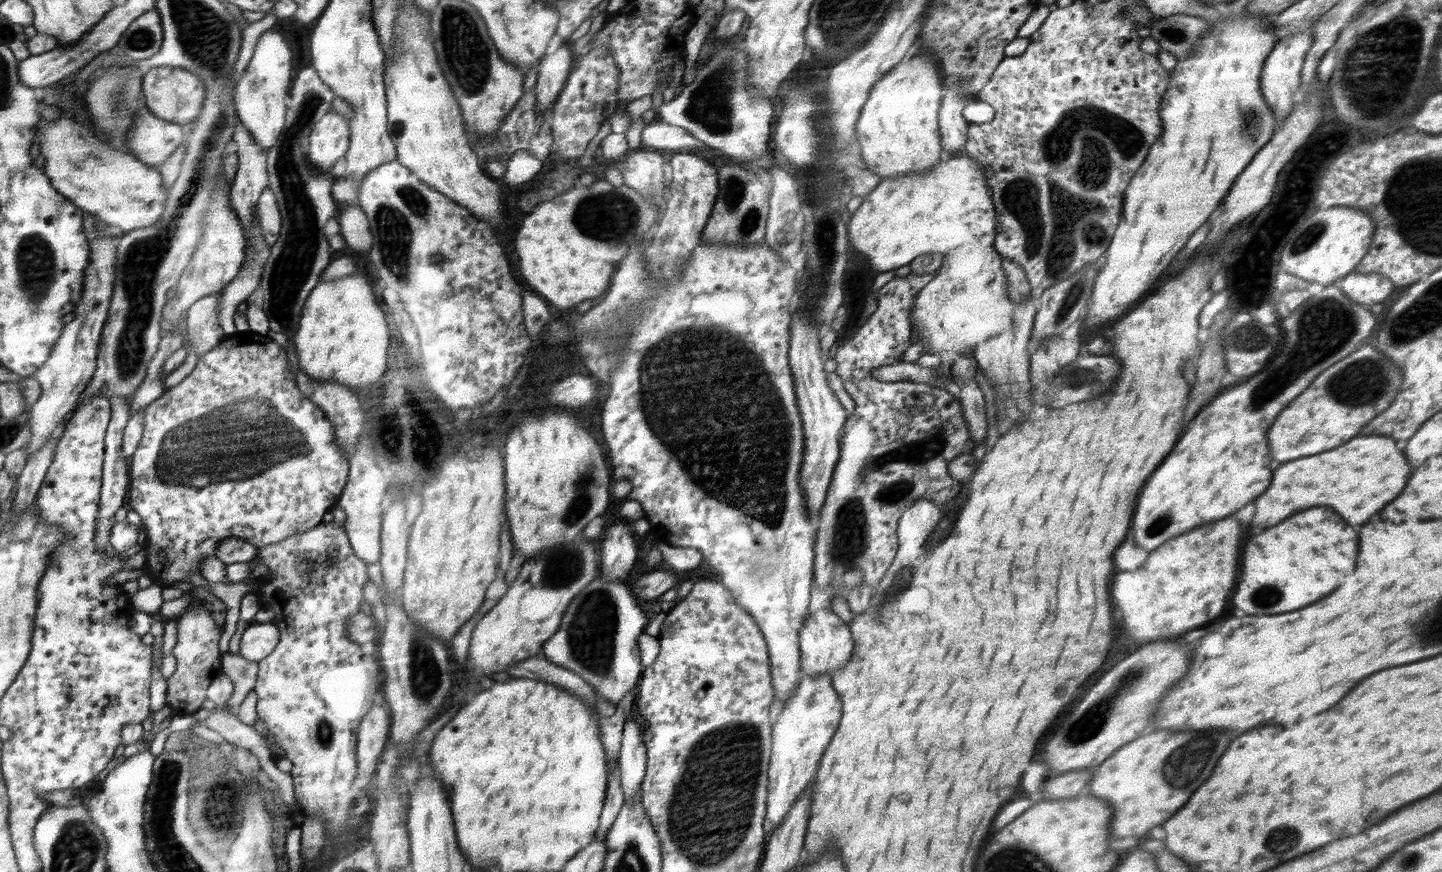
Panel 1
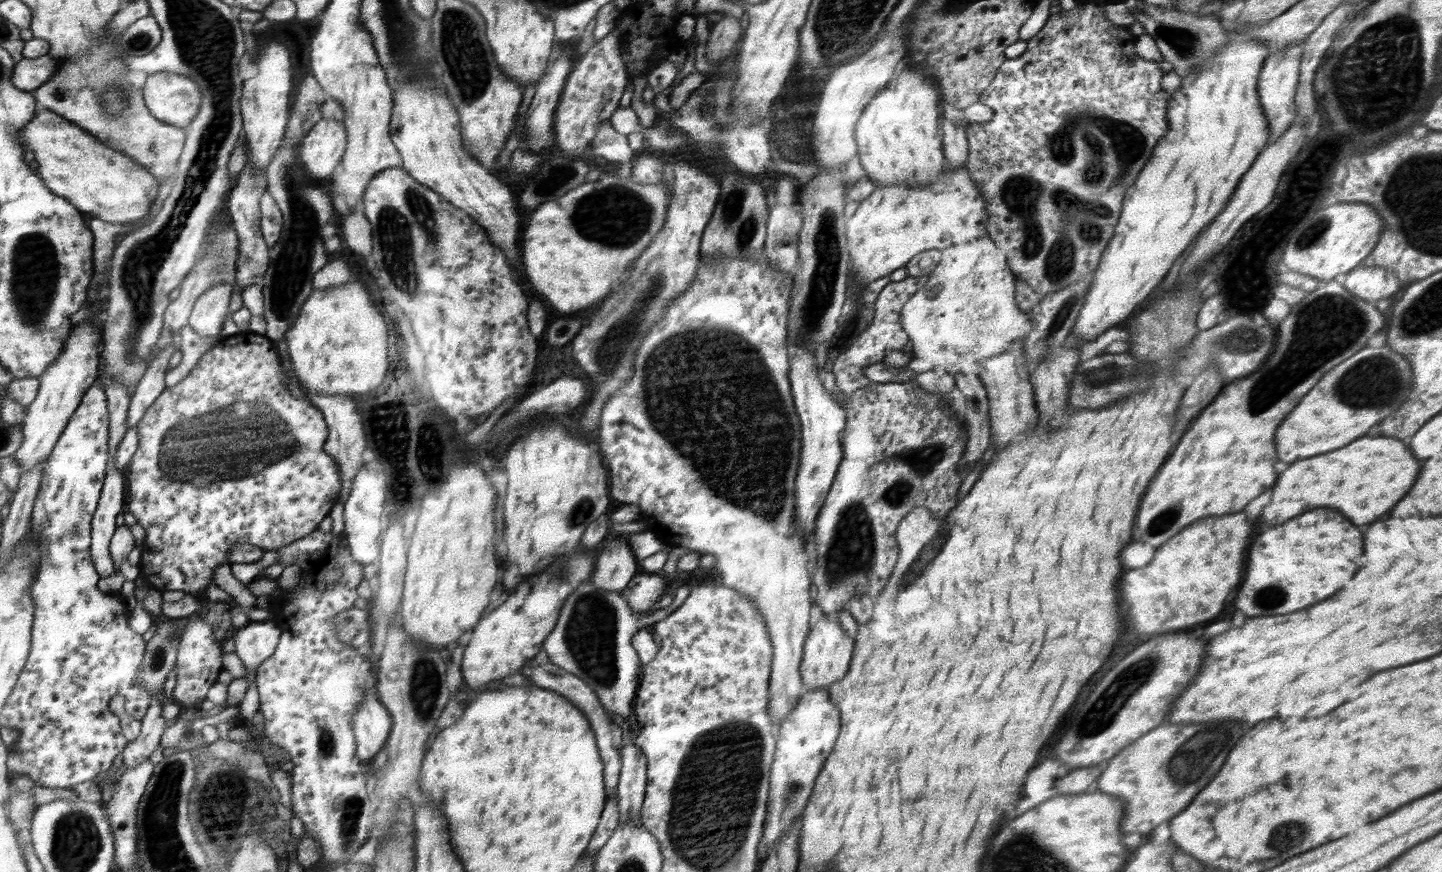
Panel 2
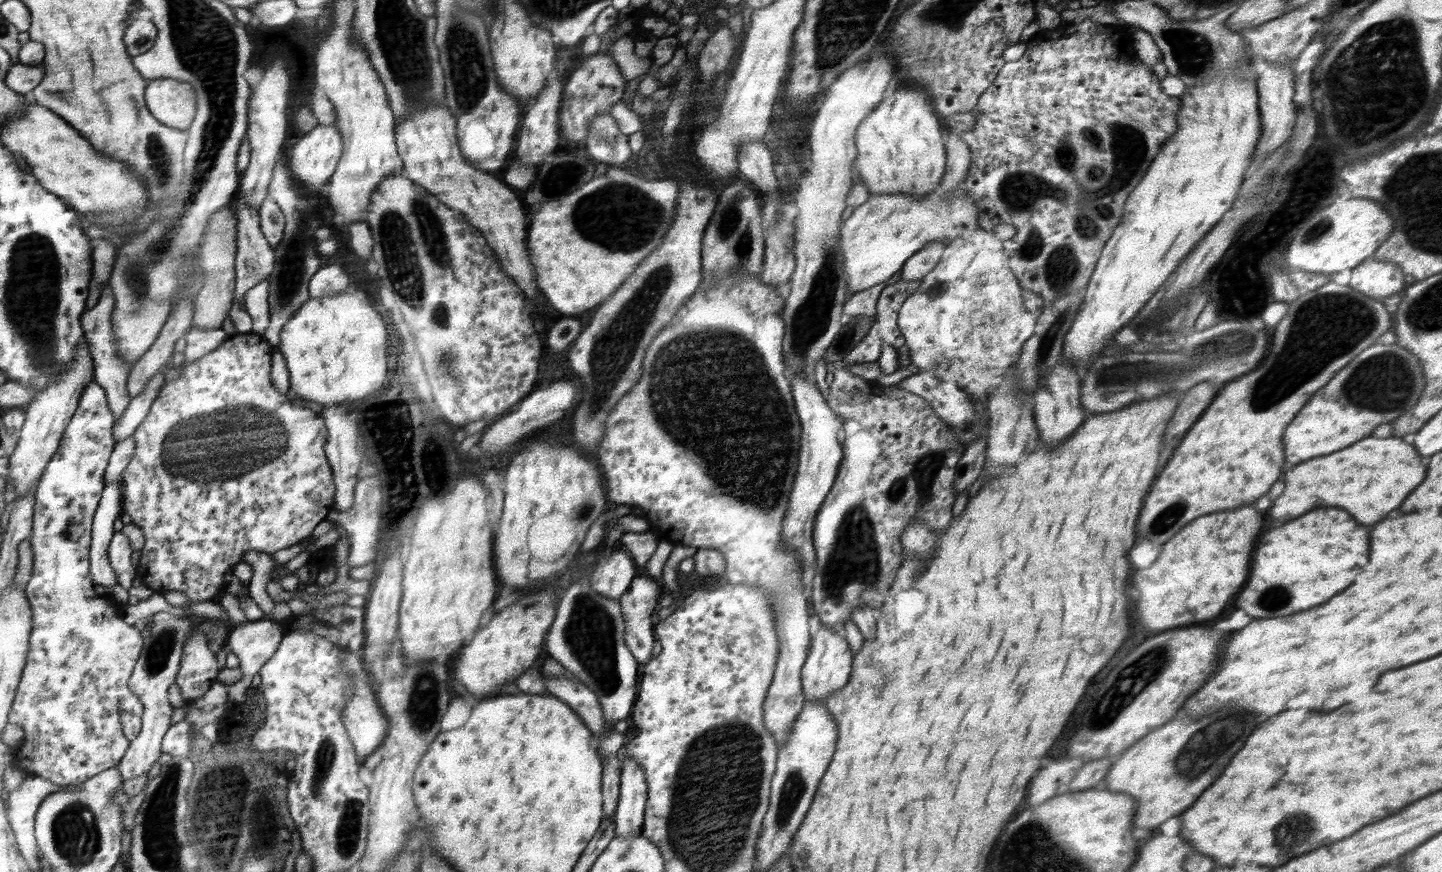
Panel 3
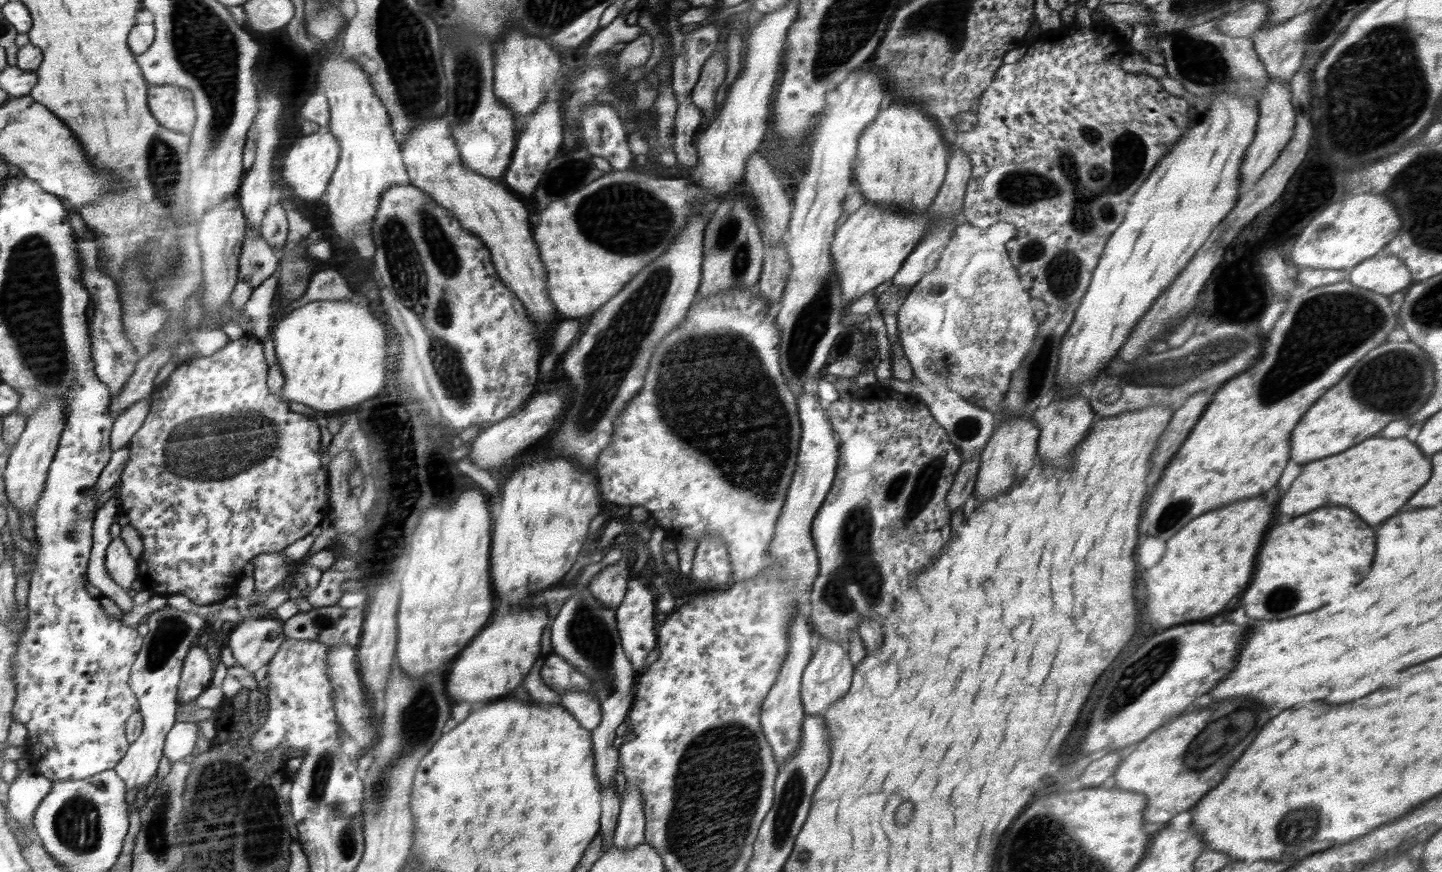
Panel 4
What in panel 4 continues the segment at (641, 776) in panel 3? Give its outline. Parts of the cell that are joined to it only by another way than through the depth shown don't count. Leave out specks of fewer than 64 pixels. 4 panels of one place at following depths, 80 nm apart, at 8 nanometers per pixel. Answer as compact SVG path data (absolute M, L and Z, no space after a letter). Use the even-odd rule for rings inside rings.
M625 788L619 819L613 836L613 846L619 850L634 850L645 842L644 799L641 788Z

